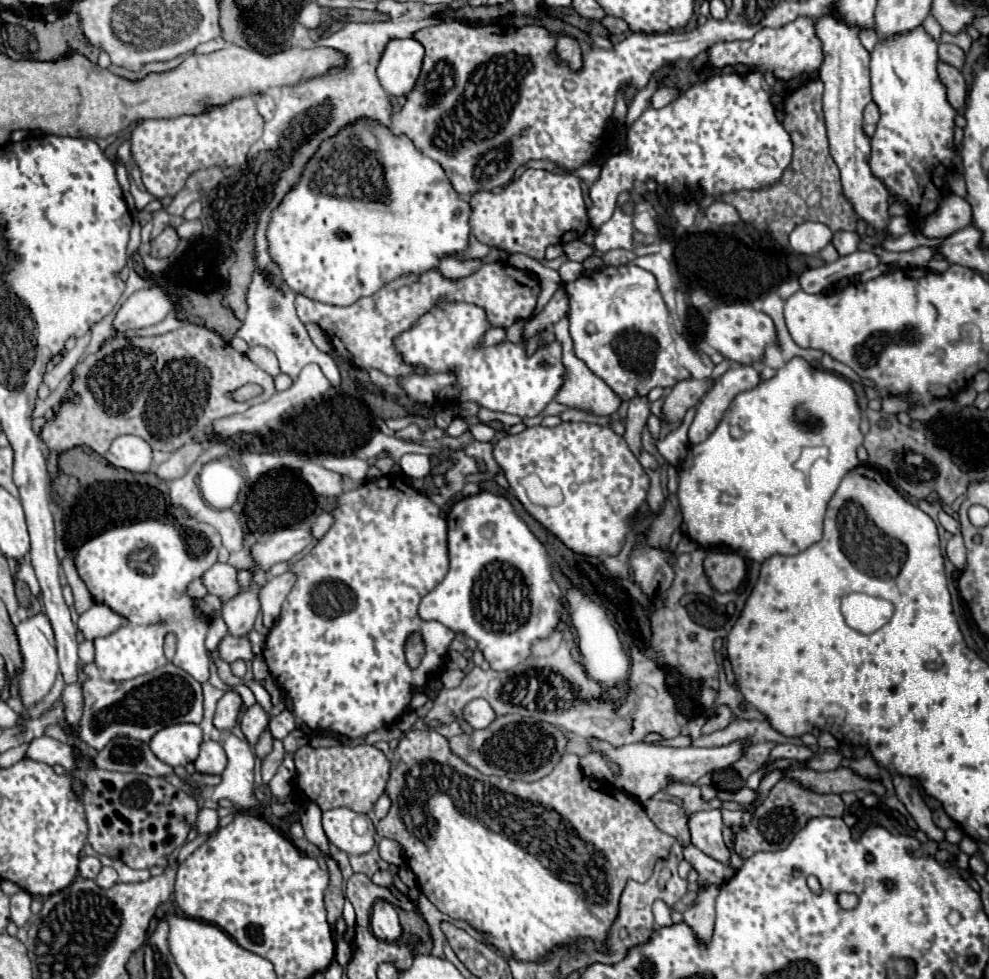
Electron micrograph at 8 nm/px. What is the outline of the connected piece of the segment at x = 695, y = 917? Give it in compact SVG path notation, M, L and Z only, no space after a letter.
M710 885L702 895L696 897L694 905L684 911L684 921L690 925L694 937L702 941L702 945L710 943L714 933L714 901L718 895L718 885Z

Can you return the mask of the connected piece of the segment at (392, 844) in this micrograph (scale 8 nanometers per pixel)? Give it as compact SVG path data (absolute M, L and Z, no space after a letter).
M380 841L378 849L380 849L380 857L386 863L394 863L394 865L402 865L404 863L402 849L400 849L400 845L396 841Z

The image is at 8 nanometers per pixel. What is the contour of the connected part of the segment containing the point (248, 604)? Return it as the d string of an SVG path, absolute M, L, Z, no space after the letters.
M256 571L254 575L254 587L250 587L246 593L236 595L234 599L224 603L222 609L222 619L228 625L230 635L234 637L244 637L252 631L254 627L254 619L260 611L258 605L258 589L266 583L266 575L262 571Z

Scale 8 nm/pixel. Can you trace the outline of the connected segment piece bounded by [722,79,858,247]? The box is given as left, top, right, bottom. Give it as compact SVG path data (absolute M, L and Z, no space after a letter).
M814 79L794 91L784 103L784 129L790 133L794 143L794 157L790 167L778 185L760 191L734 191L722 195L722 201L730 201L744 223L754 225L758 233L766 233L780 247L788 247L788 235L794 225L816 221L830 227L830 231L854 231L858 217L850 203L842 195L840 173L828 151L828 139L822 119L822 81Z

